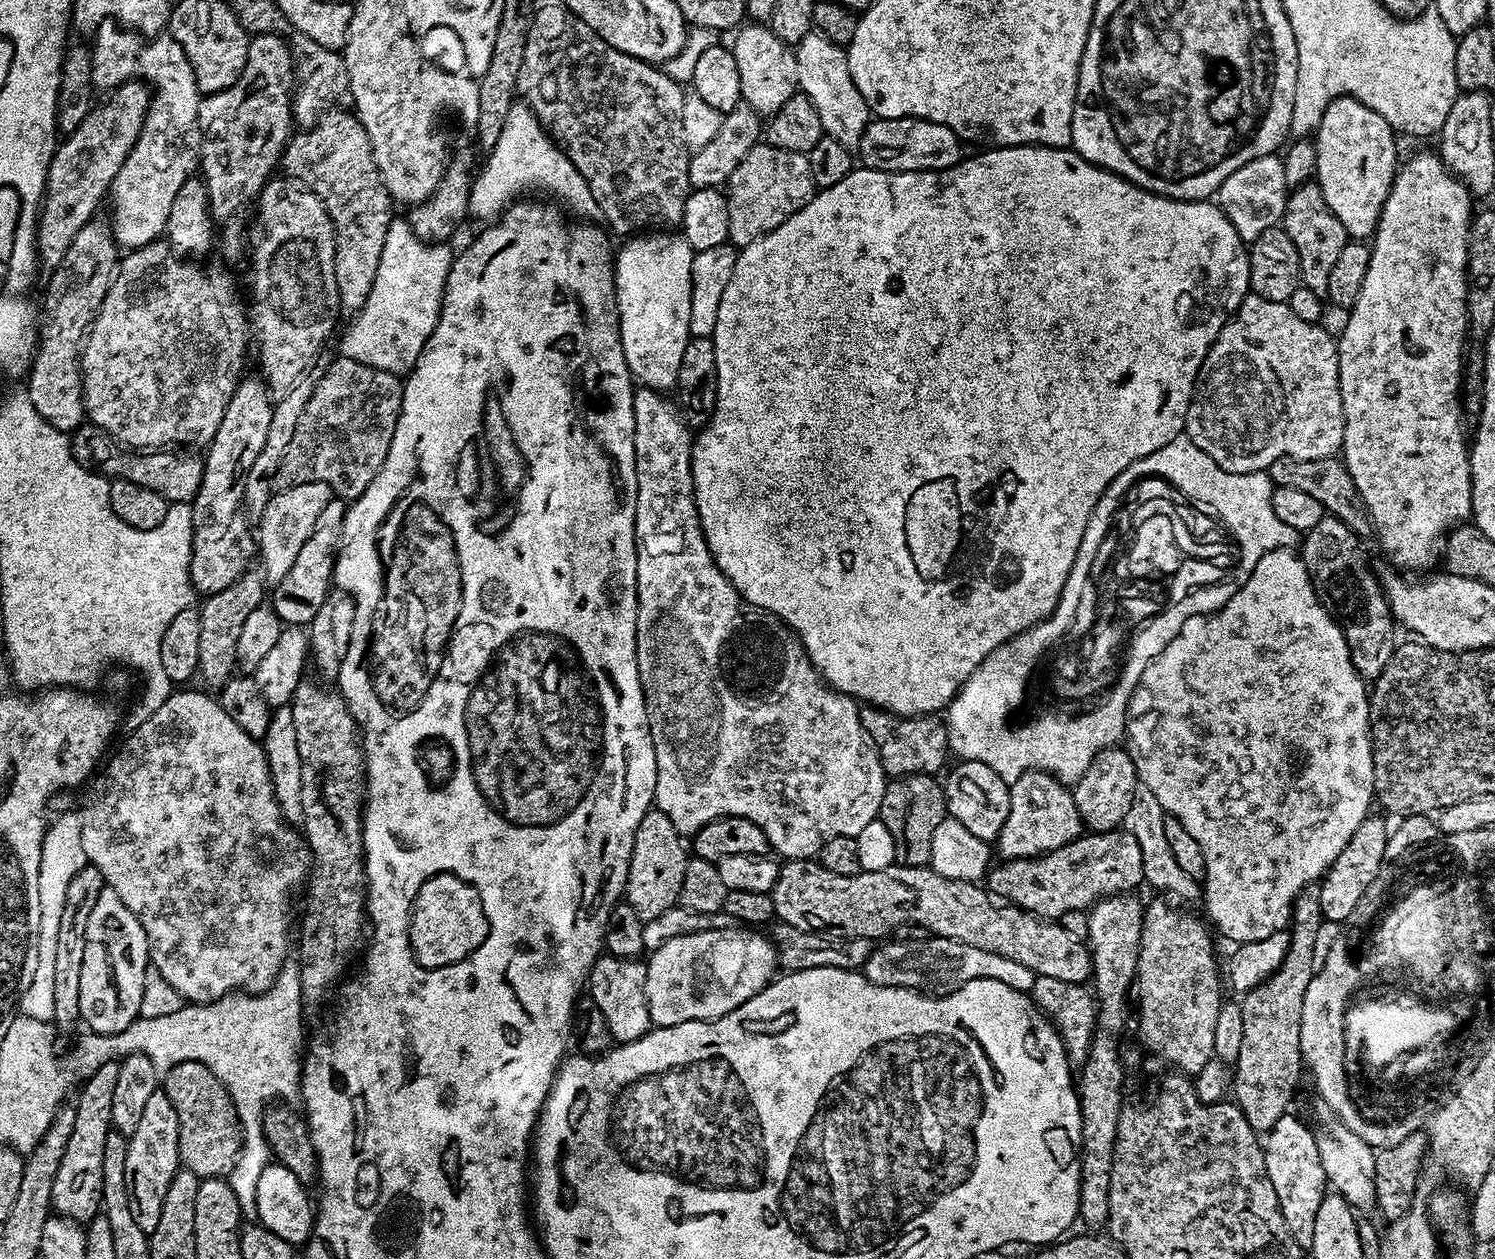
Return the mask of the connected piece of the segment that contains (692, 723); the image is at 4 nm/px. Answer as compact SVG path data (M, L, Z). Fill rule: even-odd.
M637 387L632 393L634 398L634 462L636 463L636 553L638 554L638 578L636 579L636 589L638 590L638 610L636 611L636 657L638 658L638 674L640 681L644 687L644 705L646 706L646 714L648 715L648 729L652 735L652 745L654 746L654 754L656 755L656 794L654 797L655 807L662 810L662 814L666 814L666 818L670 818L670 822L674 822L674 826L680 832L681 836L691 838L696 832L702 830L704 826L715 820L720 820L724 816L737 816L738 818L750 818L750 822L754 822L754 826L758 826L766 834L768 839L768 847L777 857L784 860L806 860L815 857L819 853L822 846L826 846L826 842L830 842L830 838L838 838L839 836L855 836L858 830L863 830L870 821L877 819L882 806L882 794L884 793L885 774L884 768L880 765L880 755L876 749L872 747L872 741L862 730L862 722L860 721L861 705L852 697L836 692L830 685L824 682L824 679L817 672L815 666L810 662L810 658L806 654L806 650L802 646L799 636L792 631L788 625L784 624L773 614L773 612L765 612L762 608L755 608L752 604L747 604L738 594L738 590L734 590L734 586L726 578L726 574L722 574L722 570L718 570L718 566L714 562L714 558L708 549L708 543L704 537L704 532L700 528L700 519L698 518L698 510L696 509L696 500L694 494L694 482L692 481L692 442L693 433L685 424L681 410L673 401L667 400L663 391L654 388Z

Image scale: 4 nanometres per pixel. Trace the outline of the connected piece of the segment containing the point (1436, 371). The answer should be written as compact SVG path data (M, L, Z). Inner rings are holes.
M1420 152L1417 156L1412 156L1408 161L1399 165L1396 173L1396 180L1392 183L1390 194L1386 198L1386 202L1382 206L1382 214L1380 221L1376 227L1376 235L1371 237L1370 247L1372 250L1372 257L1370 258L1370 270L1366 272L1366 282L1362 284L1362 290L1358 294L1358 298L1354 302L1354 306L1347 313L1348 321L1344 324L1344 333L1338 336L1338 347L1340 349L1340 357L1338 358L1338 374L1340 375L1340 393L1342 394L1342 410L1344 411L1344 447L1342 449L1342 459L1344 465L1348 467L1350 478L1356 487L1356 493L1360 496L1360 502L1368 518L1371 527L1376 528L1376 536L1380 539L1380 548L1397 564L1397 569L1408 570L1404 568L1428 568L1432 563L1437 563L1438 560L1438 545L1445 539L1447 533L1451 532L1453 528L1465 523L1472 516L1472 474L1474 471L1474 464L1468 461L1468 448L1464 445L1464 424L1460 421L1460 375L1464 372L1464 335L1469 335L1469 324L1467 314L1467 300L1466 294L1468 293L1468 232L1472 229L1472 217L1474 215L1474 197L1469 192L1468 187L1463 184L1461 180L1457 180L1447 168L1444 167L1439 155L1428 152ZM1401 536L1404 541L1401 544L1392 544L1392 540L1396 540Z

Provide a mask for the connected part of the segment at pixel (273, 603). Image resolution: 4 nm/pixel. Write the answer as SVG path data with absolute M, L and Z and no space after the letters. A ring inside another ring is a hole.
M339 498L326 502L322 514L318 514L316 528L310 534L310 538L306 538L302 550L298 550L294 566L290 566L286 578L282 578L282 582L278 582L271 589L270 606L278 614L281 625L311 625L314 614L318 614L322 602L326 602L334 584L336 557L340 550L340 536L344 532L344 516L347 512L348 504Z

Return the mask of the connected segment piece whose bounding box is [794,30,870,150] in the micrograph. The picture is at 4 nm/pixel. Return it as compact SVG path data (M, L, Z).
M813 30L802 38L800 44L795 45L794 51L799 91L814 102L814 110L818 110L818 118L822 118L824 135L834 138L834 142L842 142L842 146L850 150L859 149L862 134L870 123L870 113L858 86L854 86L845 49Z

